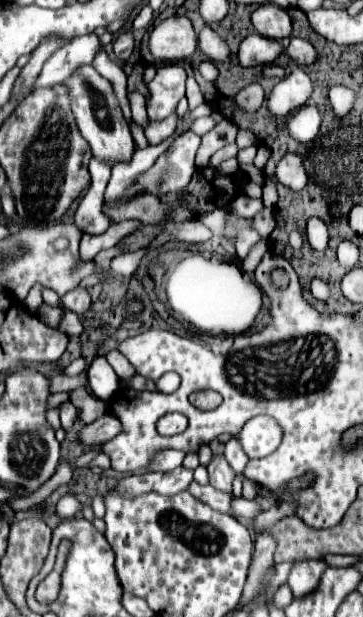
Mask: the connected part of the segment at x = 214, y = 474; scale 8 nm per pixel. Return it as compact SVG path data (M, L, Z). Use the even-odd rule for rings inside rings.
M214 456L212 462L208 464L208 474L210 474L210 486L220 488L224 492L232 492L232 468L224 460L224 456Z

